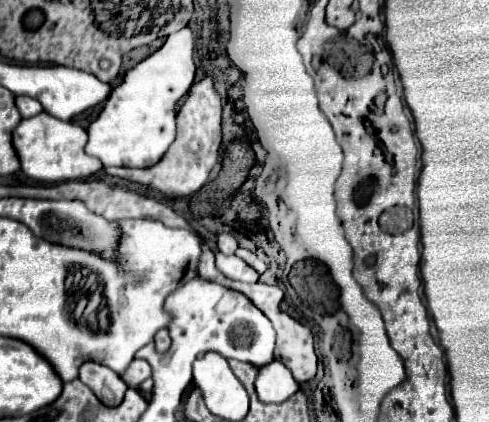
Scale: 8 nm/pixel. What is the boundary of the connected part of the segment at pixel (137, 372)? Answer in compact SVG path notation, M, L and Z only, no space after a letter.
M133 359L131 365L127 367L127 371L121 375L121 379L129 385L129 387L139 387L147 377L151 375L151 365L143 359Z

